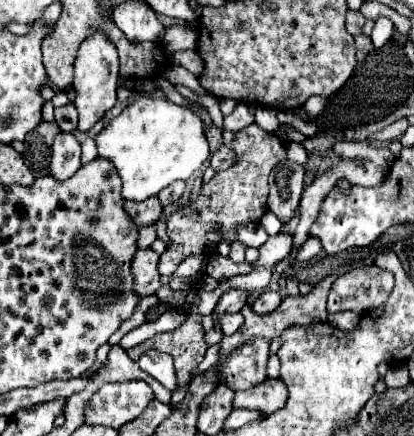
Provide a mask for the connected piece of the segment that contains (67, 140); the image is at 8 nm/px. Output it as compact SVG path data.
M60 132L52 144L50 174L56 180L70 178L80 168L80 142L70 132Z

